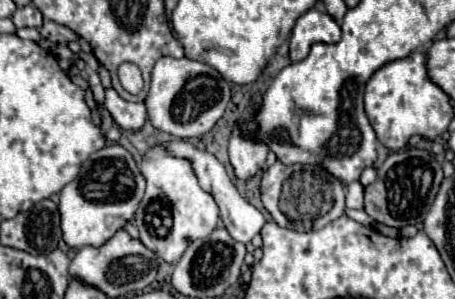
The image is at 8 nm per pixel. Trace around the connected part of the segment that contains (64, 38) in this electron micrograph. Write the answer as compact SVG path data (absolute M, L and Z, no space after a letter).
M44 20L44 26L40 28L40 34L42 34L42 38L46 38L54 44L58 44L58 42L68 44L68 42L78 40L78 36L72 30L68 30L66 26L60 26L56 22L50 22L50 20Z

